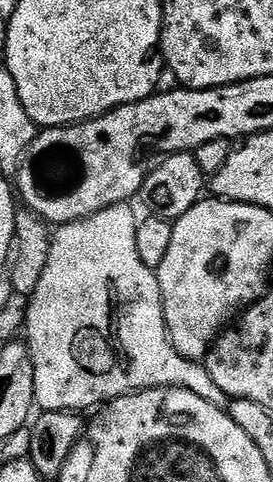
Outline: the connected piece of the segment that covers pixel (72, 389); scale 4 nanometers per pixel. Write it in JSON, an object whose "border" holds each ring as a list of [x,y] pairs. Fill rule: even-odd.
{"border":[[[129,203],[112,205],[95,215],[62,225],[52,234],[43,275],[40,276],[34,293],[27,298],[29,310],[25,313],[26,329],[25,334],[23,334],[24,340],[29,347],[31,363],[35,367],[36,404],[43,407],[46,413],[63,411],[64,409],[72,409],[74,411],[86,411],[85,409],[89,409],[88,411],[93,411],[128,393],[137,393],[141,389],[171,387],[172,389],[191,391],[195,395],[199,395],[199,399],[207,399],[207,403],[211,403],[220,409],[228,410],[230,397],[223,391],[219,391],[219,387],[215,387],[215,379],[211,379],[211,375],[205,369],[204,364],[201,361],[188,361],[186,357],[181,357],[171,343],[169,332],[167,331],[167,323],[163,315],[163,299],[161,298],[159,279],[154,269],[147,267],[143,263],[143,259],[139,259],[139,251],[135,247],[135,231],[137,230],[139,217],[138,214],[133,214],[133,207]]]}

